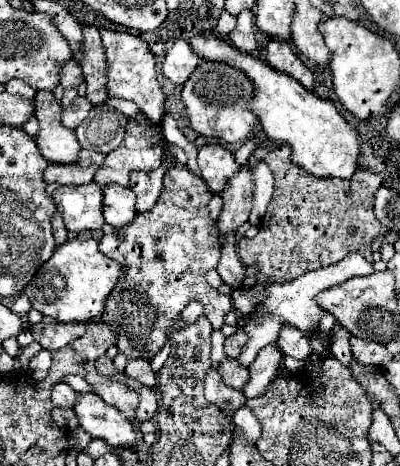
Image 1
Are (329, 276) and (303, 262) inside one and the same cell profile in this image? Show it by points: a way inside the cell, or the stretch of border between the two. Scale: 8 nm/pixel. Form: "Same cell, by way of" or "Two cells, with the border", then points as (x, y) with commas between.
Two cells, with the border (264, 300), (264, 287), (270, 281), (280, 283), (293, 281), (310, 271), (340, 262), (344, 257), (353, 252), (358, 252), (367, 260), (372, 261)

